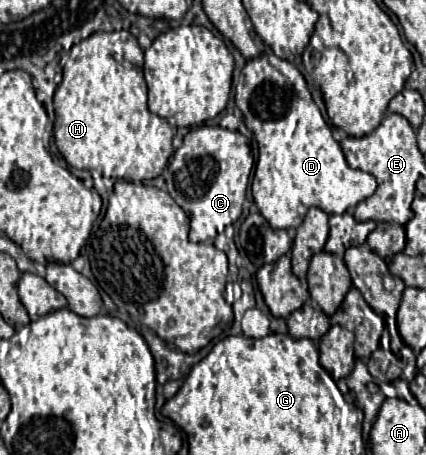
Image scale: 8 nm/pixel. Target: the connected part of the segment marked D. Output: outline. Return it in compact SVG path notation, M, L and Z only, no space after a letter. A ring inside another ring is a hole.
M270 50L254 60L248 60L236 86L236 106L242 110L246 128L252 130L258 142L259 154L252 178L252 196L260 214L270 222L270 226L282 230L298 228L308 208L312 206L324 210L326 214L344 214L354 210L358 202L374 194L374 176L348 166L340 144L332 138L330 126L322 118L318 106L310 96L310 90L306 88L304 76L296 70L294 64L274 56Z

